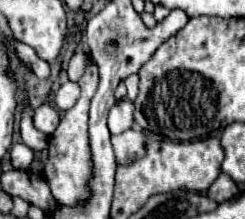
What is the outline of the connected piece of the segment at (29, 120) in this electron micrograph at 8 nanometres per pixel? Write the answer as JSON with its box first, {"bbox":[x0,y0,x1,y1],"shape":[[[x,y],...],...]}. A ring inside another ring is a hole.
{"bbox":[21,103,47,151],"shape":[[[25,103],[23,109],[21,109],[21,139],[33,151],[47,149],[47,135],[41,133],[39,129],[35,129],[35,125],[33,125],[33,109],[31,109],[29,103]]]}

